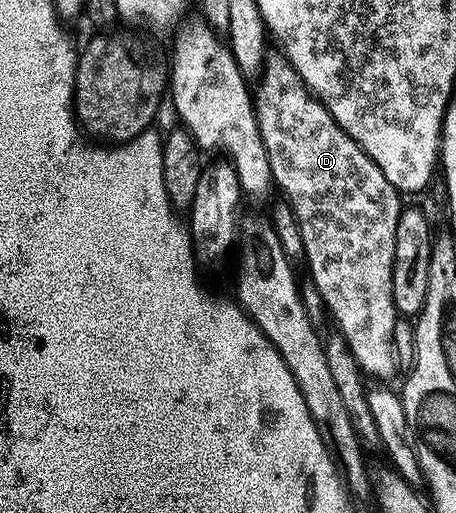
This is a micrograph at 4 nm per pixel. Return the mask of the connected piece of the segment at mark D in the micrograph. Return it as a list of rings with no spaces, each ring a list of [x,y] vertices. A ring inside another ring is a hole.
[[[272,53],[266,57],[263,73],[257,86],[259,86],[258,91],[255,90],[254,93],[256,122],[260,128],[262,143],[266,147],[266,155],[270,159],[270,171],[275,188],[284,192],[284,197],[288,200],[293,215],[296,216],[296,225],[300,228],[300,241],[304,244],[304,257],[308,260],[309,271],[312,272],[310,281],[321,293],[331,320],[333,322],[336,320],[335,328],[345,337],[345,341],[361,370],[369,378],[371,378],[370,376],[377,377],[380,380],[377,382],[388,383],[390,382],[388,380],[398,373],[395,343],[393,342],[398,314],[394,307],[394,295],[392,294],[392,268],[394,267],[394,234],[398,232],[398,215],[402,208],[401,194],[392,186],[390,179],[386,179],[386,175],[382,175],[378,163],[374,163],[374,159],[370,159],[370,155],[366,155],[366,151],[362,151],[362,147],[358,147],[358,143],[354,139],[350,139],[350,135],[346,135],[346,131],[342,131],[342,127],[338,127],[334,115],[330,115],[328,108],[317,97],[311,95],[309,89],[305,87],[304,80],[294,71],[283,54]]]

